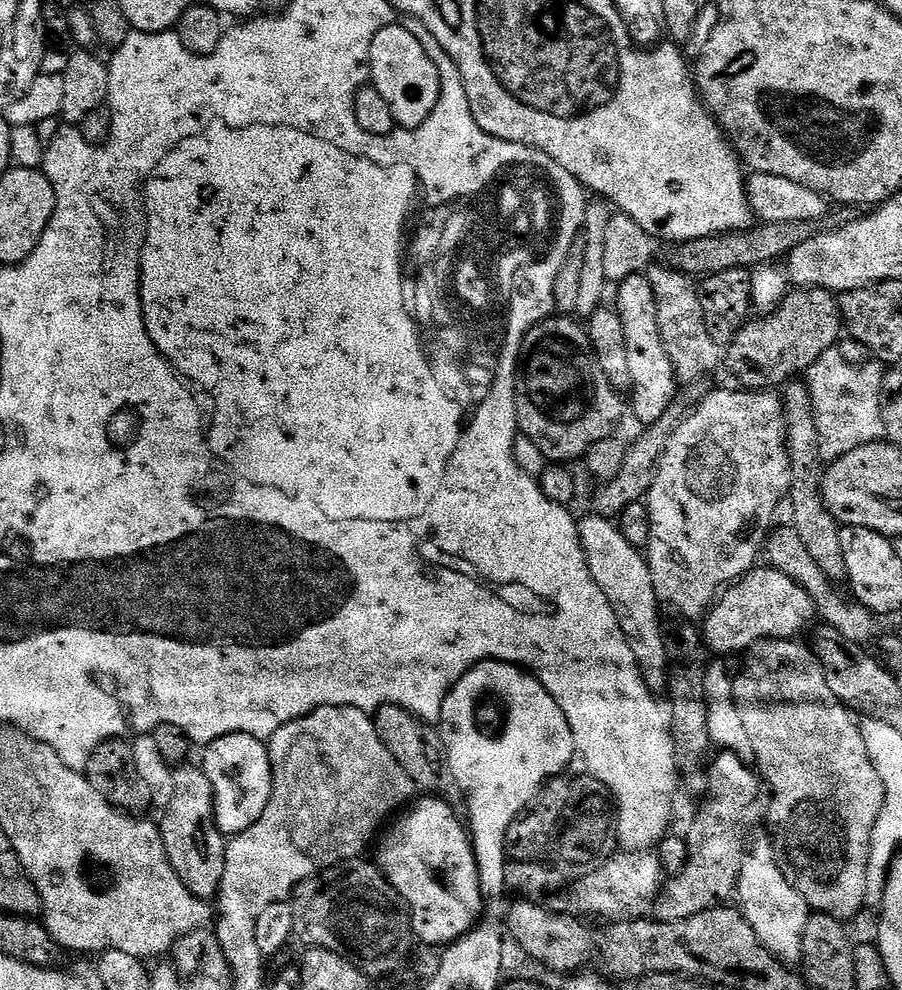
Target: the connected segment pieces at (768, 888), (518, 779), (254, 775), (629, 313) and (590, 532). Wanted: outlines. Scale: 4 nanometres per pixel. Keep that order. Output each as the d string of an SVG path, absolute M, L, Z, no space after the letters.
M745 859L740 871L738 908L744 913L746 922L750 922L754 934L758 934L761 942L778 959L785 962L799 961L804 954L802 942L806 934L810 909L802 894L798 894L794 886L790 886L790 882L782 874L780 865L771 859L768 860Z
M484 660L481 664L475 664L461 680L452 686L452 689L448 691L446 702L442 706L442 714L438 721L438 731L440 739L444 742L444 759L448 761L448 770L452 774L452 781L464 794L466 813L468 812L466 824L470 829L472 849L477 854L484 854L490 843L496 844L496 846L503 845L506 830L510 830L510 822L514 822L516 815L528 805L530 798L534 798L534 794L542 785L548 780L557 779L561 774L564 774L564 771L568 768L568 763L572 760L572 756L574 760L577 755L574 734L570 730L570 722L566 722L566 714L562 714L562 706L558 706L558 702L554 702L551 694L542 687L539 680L531 672L501 660Z
M239 732L238 734L230 734L229 736L218 738L212 744L207 745L203 749L203 752L204 761L202 761L202 767L212 787L216 825L219 826L225 837L231 838L237 836L239 832L244 832L250 826L254 826L254 822L258 822L258 818L262 818L262 814L270 802L272 767L270 766L270 758L268 757L268 745L265 741L254 738L250 734Z
M647 275L631 276L619 281L614 307L622 318L622 330L626 334L626 355L630 365L630 412L636 415L640 426L658 422L670 402L674 402L678 391L678 381L674 366L670 366L670 354L662 346L662 334L658 334L658 306L654 306L654 290Z
M589 514L585 520L580 520L578 525L580 545L590 574L610 602L622 626L624 637L628 639L630 650L634 650L634 658L646 686L653 690L667 689L669 660L664 645L665 629L662 624L660 628L662 605L654 590L645 553L630 546L630 542L622 538L619 527L607 516Z

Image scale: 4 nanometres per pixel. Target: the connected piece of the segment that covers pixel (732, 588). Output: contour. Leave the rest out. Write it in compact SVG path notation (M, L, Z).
M757 566L719 593L718 599L703 617L702 637L713 657L728 658L724 656L732 656L735 652L747 653L759 640L790 640L799 637L799 632L811 620L816 619L815 602L810 598L810 594L806 594L806 590L802 590L802 586L798 586L798 582L794 582L794 578L786 578L786 574L774 570L771 566Z

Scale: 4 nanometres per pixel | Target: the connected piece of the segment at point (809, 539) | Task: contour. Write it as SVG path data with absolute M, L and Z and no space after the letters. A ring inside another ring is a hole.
M796 378L783 385L784 417L788 431L788 457L792 467L792 481L786 500L792 503L791 527L795 528L798 538L811 554L818 567L834 583L843 585L848 579L846 574L846 558L842 558L841 525L828 512L824 504L820 481L822 479L822 461L818 446L818 422L814 422L814 402L810 398L810 390L803 379Z

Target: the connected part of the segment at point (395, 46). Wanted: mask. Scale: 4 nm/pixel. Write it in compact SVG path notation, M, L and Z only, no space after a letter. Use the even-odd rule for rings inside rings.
M403 23L387 24L378 30L378 34L374 34L368 51L368 66L371 87L376 88L382 98L386 98L386 106L390 106L390 114L394 114L397 125L404 130L420 128L422 122L430 118L434 106L438 106L438 69Z

